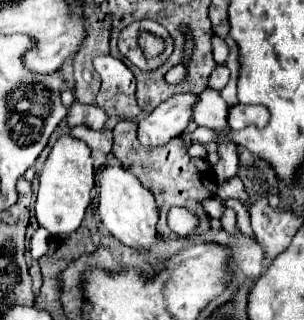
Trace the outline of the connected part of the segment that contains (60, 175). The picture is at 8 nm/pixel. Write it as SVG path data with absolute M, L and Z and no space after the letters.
M70 134L60 136L44 162L44 170L40 172L40 186L36 198L38 224L54 236L74 232L84 220L84 212L92 202L90 196L92 188L94 188L94 166L90 148L86 146L86 142L72 138Z

